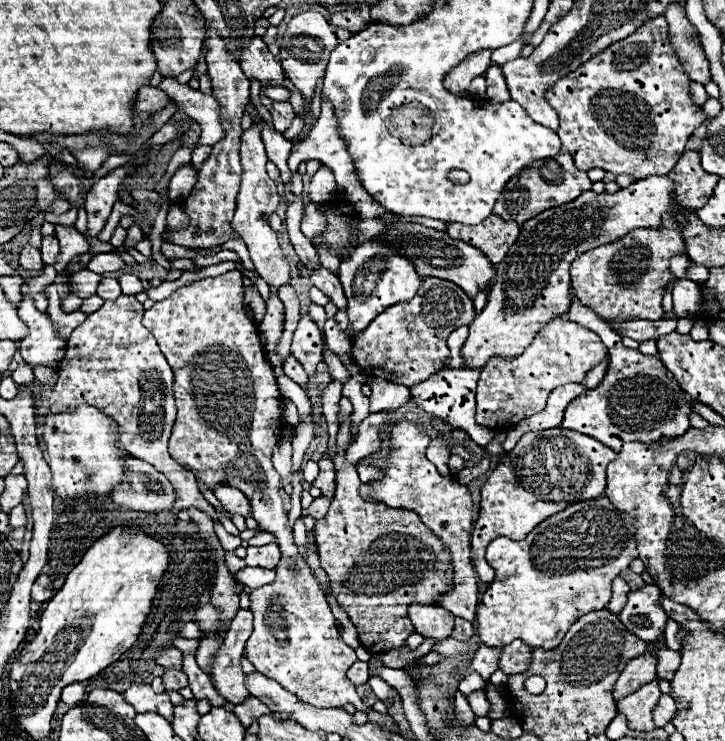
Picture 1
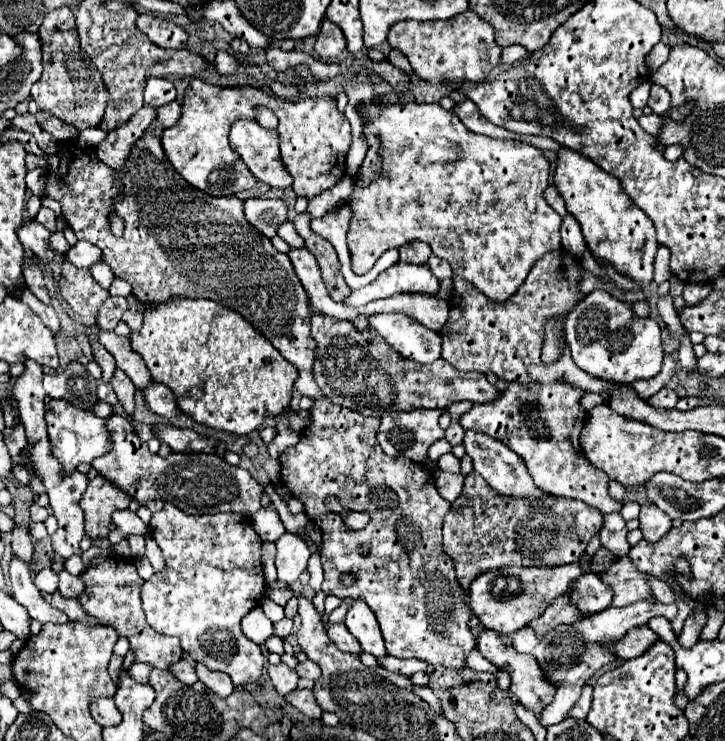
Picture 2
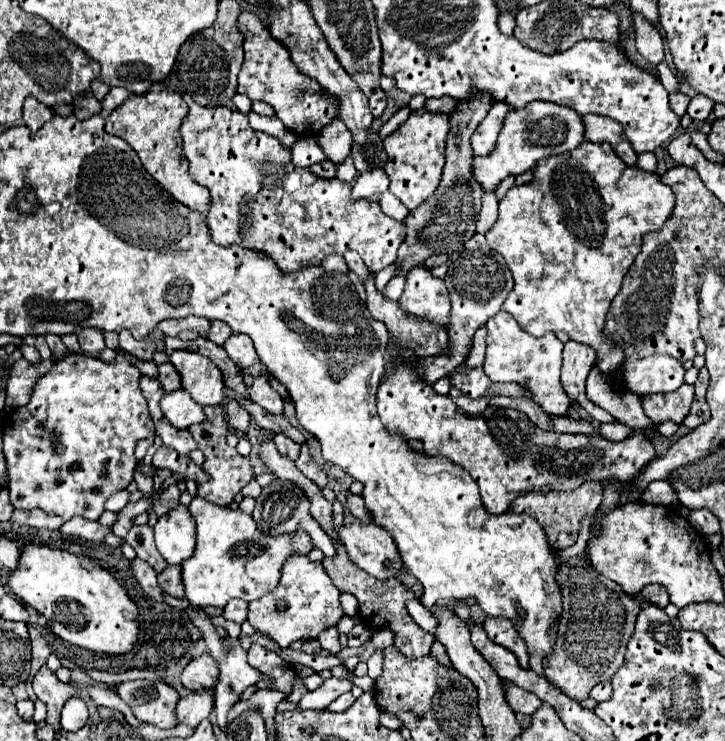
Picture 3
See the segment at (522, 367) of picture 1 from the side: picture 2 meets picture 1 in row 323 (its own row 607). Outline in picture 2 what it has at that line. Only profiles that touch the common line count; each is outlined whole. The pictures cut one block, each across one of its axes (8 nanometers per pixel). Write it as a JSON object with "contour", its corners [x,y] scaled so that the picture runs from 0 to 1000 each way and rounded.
{"contour":[[[783,796],[778,804],[767,807],[742,837],[734,837],[731,848],[737,848],[742,858],[748,858],[750,853],[756,853],[759,848],[764,848],[770,842],[789,842],[789,839],[794,839],[797,831],[806,831],[806,826],[800,826],[786,812],[786,796]]]}

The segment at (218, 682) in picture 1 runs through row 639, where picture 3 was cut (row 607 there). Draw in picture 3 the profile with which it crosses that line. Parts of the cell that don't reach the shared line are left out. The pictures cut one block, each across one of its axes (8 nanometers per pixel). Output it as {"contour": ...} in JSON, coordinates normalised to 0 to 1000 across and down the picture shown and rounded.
{"contour":[[[317,810],[317,812],[312,815],[306,831],[309,831],[312,837],[334,842],[342,831],[342,812],[337,812],[337,810]]]}

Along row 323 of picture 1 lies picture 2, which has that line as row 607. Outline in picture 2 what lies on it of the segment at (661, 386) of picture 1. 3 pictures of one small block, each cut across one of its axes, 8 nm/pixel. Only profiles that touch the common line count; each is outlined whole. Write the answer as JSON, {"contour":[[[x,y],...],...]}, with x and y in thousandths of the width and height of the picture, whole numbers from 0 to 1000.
{"contour":[[[803,775],[789,785],[789,812],[811,829],[830,826],[844,812],[844,796],[822,775]]]}

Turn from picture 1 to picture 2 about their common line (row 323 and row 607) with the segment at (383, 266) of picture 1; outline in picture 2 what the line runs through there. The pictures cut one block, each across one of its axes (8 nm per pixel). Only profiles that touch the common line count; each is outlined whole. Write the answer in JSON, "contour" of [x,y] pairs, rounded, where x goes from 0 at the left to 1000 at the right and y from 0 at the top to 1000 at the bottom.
{"contour":[[[497,810],[486,812],[486,818],[480,821],[480,829],[474,834],[474,842],[480,845],[483,856],[488,861],[494,861],[502,880],[510,880],[516,885],[532,883],[521,837],[519,837],[516,826],[502,812],[497,812]]]}

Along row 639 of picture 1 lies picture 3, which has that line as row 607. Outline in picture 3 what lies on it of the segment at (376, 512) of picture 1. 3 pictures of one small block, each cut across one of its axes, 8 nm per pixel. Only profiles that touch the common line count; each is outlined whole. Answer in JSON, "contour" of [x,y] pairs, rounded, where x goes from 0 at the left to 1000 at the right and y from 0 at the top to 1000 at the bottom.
{"contour":[[[463,734],[463,750],[461,753],[450,750],[444,756],[444,761],[447,761],[447,769],[452,772],[452,777],[458,780],[458,785],[463,788],[463,794],[469,799],[483,799],[494,807],[494,812],[497,812],[494,831],[499,834],[499,839],[508,848],[513,848],[513,850],[538,850],[543,856],[543,872],[563,888],[585,888],[585,885],[593,883],[593,874],[599,869],[599,858],[593,853],[582,850],[560,823],[560,812],[574,807],[574,802],[566,794],[560,794],[549,780],[519,783],[516,777],[508,777],[508,772],[502,772],[499,767],[486,761],[486,756],[477,748],[472,734]]]}

